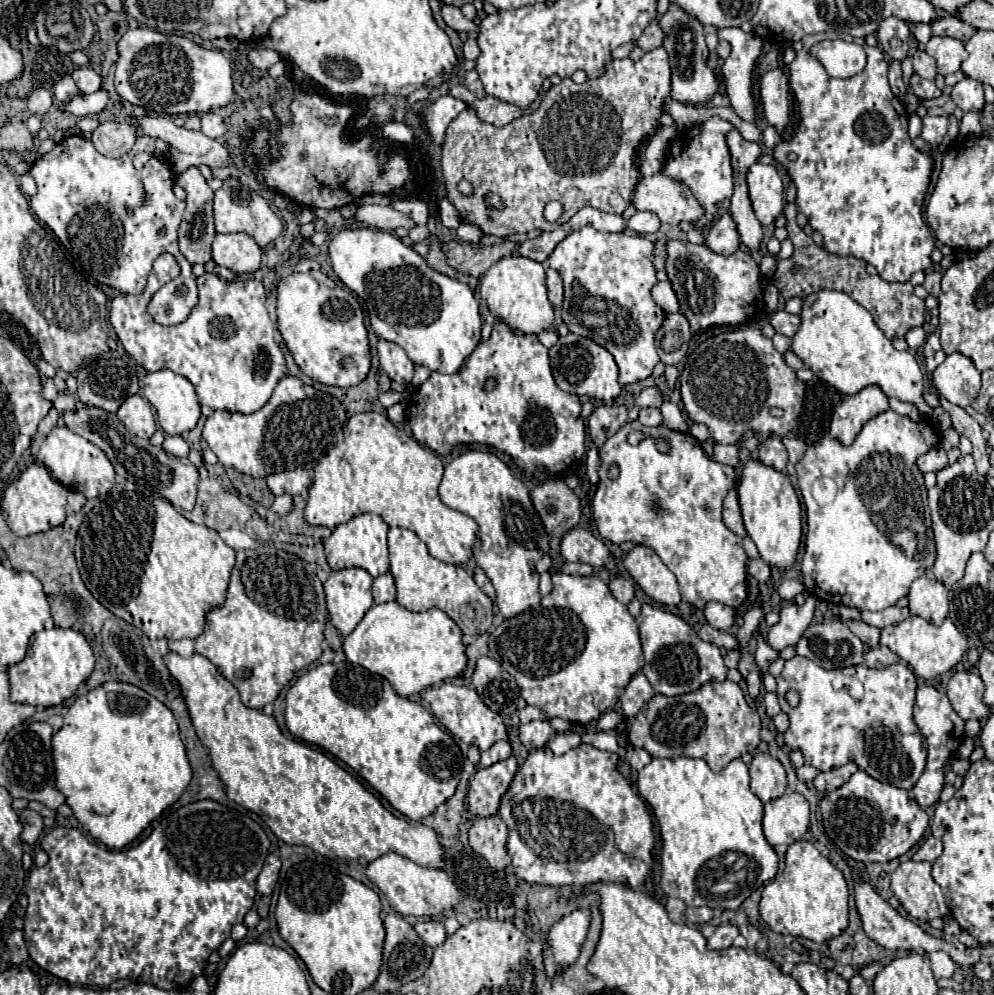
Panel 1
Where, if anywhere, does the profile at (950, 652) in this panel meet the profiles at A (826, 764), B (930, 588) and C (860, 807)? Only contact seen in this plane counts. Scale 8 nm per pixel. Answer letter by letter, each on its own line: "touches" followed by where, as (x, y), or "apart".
A: touches (909, 667)
B: touches (929, 621)
C: apart

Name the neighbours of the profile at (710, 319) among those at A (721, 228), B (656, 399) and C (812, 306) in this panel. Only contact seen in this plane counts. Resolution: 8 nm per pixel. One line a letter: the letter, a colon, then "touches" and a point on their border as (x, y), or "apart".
A: touches (720, 253)
B: apart
C: apart

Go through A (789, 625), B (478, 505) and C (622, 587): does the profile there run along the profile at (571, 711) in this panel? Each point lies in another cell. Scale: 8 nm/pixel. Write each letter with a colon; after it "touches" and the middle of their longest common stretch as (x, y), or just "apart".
A: apart
B: touches (523, 611)
C: touches (613, 594)

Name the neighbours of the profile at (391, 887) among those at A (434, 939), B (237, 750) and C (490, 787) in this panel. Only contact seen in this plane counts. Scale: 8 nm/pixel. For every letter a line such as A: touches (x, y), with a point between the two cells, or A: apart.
A: touches (426, 917)
B: touches (403, 857)
C: apart

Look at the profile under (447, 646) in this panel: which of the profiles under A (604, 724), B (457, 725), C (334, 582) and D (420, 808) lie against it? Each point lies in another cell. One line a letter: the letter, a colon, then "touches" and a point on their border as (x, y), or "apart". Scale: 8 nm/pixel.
A: apart
B: touches (433, 684)
C: touches (359, 622)
D: touches (379, 675)

